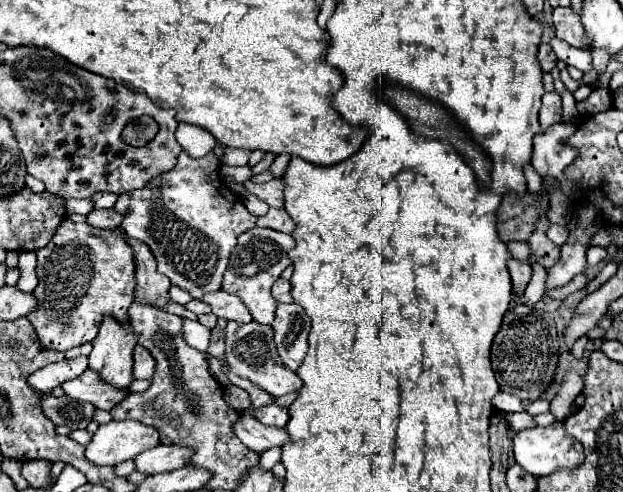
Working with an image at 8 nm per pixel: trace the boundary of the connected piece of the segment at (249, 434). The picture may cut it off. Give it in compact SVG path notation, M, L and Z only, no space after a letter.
M243 413L237 423L233 423L235 435L255 453L265 453L265 449L271 449L275 445L283 447L285 441L289 439L285 429L273 427L273 425L263 425L255 417Z

